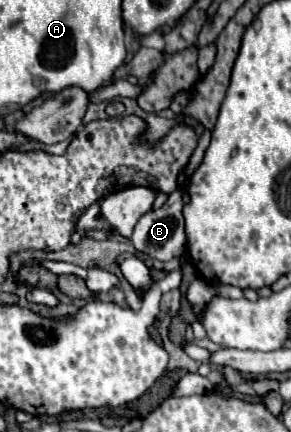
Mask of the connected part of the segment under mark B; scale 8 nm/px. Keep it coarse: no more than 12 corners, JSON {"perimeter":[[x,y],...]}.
{"perimeter":[[182,193],[134,227],[136,251],[158,261],[186,253]]}

